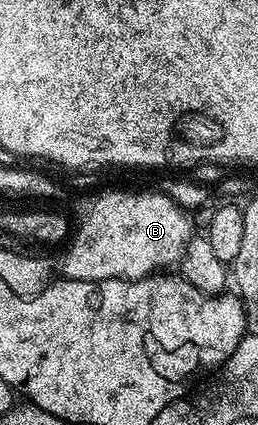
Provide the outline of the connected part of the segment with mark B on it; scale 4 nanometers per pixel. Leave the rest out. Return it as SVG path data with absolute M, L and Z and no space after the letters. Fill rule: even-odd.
M118 189L115 193L106 193L95 199L90 214L79 229L77 226L62 269L60 265L61 276L71 281L95 283L117 277L136 281L165 270L162 269L165 265L177 266L192 236L190 217L187 210L159 191L125 193ZM118 221L122 224L122 233L118 233Z

